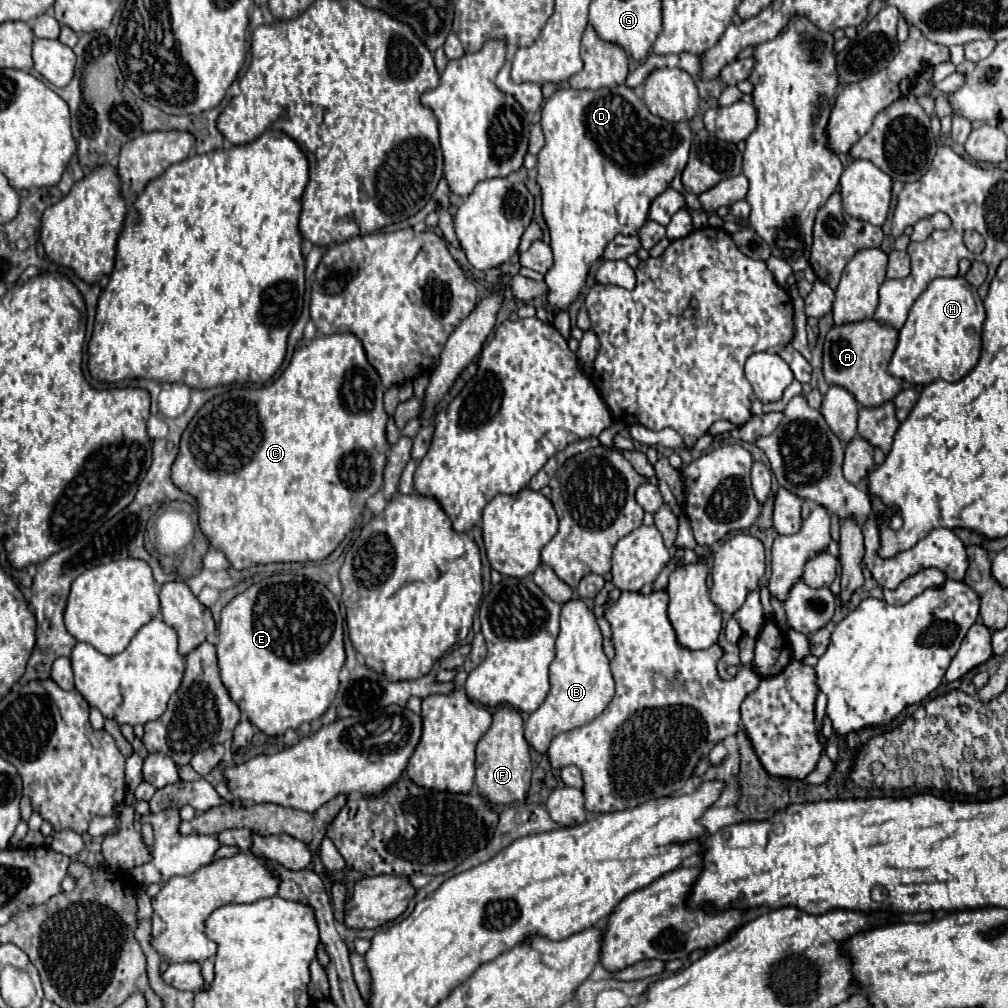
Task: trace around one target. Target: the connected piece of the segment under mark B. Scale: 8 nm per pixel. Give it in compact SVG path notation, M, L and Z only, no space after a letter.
M571 598L561 606L561 630L555 646L555 660L549 666L551 690L545 702L525 722L527 742L543 754L547 752L553 736L591 722L615 696L609 660L603 652L603 634L593 610L581 598Z

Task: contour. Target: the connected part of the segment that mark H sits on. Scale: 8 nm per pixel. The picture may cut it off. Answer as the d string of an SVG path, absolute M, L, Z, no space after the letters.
M963 276L935 278L909 310L909 318L899 330L899 344L889 362L889 374L911 384L933 380L957 382L969 374L981 354L981 326L985 322L983 300L977 288Z

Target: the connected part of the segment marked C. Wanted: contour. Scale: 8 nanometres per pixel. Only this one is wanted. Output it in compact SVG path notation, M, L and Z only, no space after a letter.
M317 334L313 340L307 340L307 338L299 340L299 344L295 346L291 364L273 384L259 386L259 388L237 386L223 394L217 394L207 404L203 404L203 408L193 416L193 420L189 422L189 426L185 428L185 432L181 436L181 450L171 468L171 478L177 488L181 488L183 492L189 492L197 498L199 524L201 524L203 534L207 536L207 540L213 548L219 548L221 552L225 552L225 556L233 568L243 570L253 564L323 560L351 532L351 528L357 522L357 516L365 508L367 498L371 498L383 486L383 470L385 470L387 450L389 450L389 442L385 436L389 416L383 408L383 392L385 392L385 386L381 384L377 370L369 364L363 344L355 334L331 334L331 336Z

